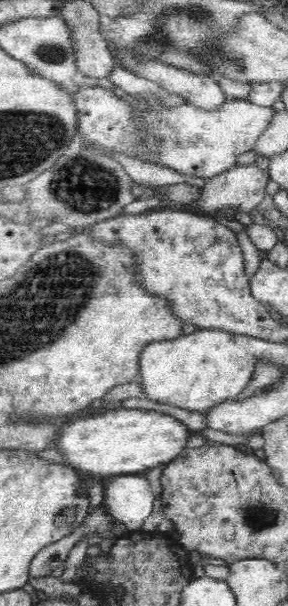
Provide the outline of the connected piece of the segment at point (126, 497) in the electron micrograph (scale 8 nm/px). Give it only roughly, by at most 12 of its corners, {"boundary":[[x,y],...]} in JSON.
{"boundary":[[143,474],[112,476],[103,503],[124,526],[143,534],[155,496]]}

